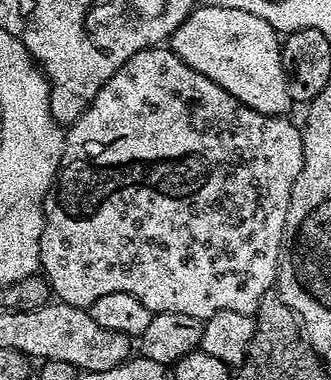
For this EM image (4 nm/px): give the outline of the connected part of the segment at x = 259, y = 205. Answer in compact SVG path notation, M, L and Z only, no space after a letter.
M171 46L147 47L134 53L134 57L130 57L130 61L126 61L126 65L122 65L122 69L118 69L118 73L114 73L114 77L110 77L110 81L106 81L106 85L102 85L102 89L98 89L98 97L94 97L94 101L90 101L90 105L71 123L64 136L64 152L60 158L60 168L56 171L56 182L52 184L47 197L44 198L44 228L40 238L40 271L48 281L51 294L61 303L85 309L90 309L94 305L94 301L98 301L98 297L106 297L106 293L130 293L134 297L138 297L138 301L142 301L142 305L146 305L146 309L150 309L154 313L158 311L190 313L190 317L198 317L203 320L214 317L214 313L222 313L223 311L255 316L258 305L273 290L276 282L276 270L280 264L280 246L284 240L286 213L290 209L290 193L294 189L294 181L298 181L298 173L302 173L302 165L304 164L304 137L301 128L295 127L290 120L291 118L283 115L258 113L242 101L230 97L230 93L226 93L226 89L222 89L222 85L214 85L214 81L210 81L210 77L202 77L202 73L198 73L198 69L190 69L190 65L186 65L186 61L182 61L182 57L173 53Z

